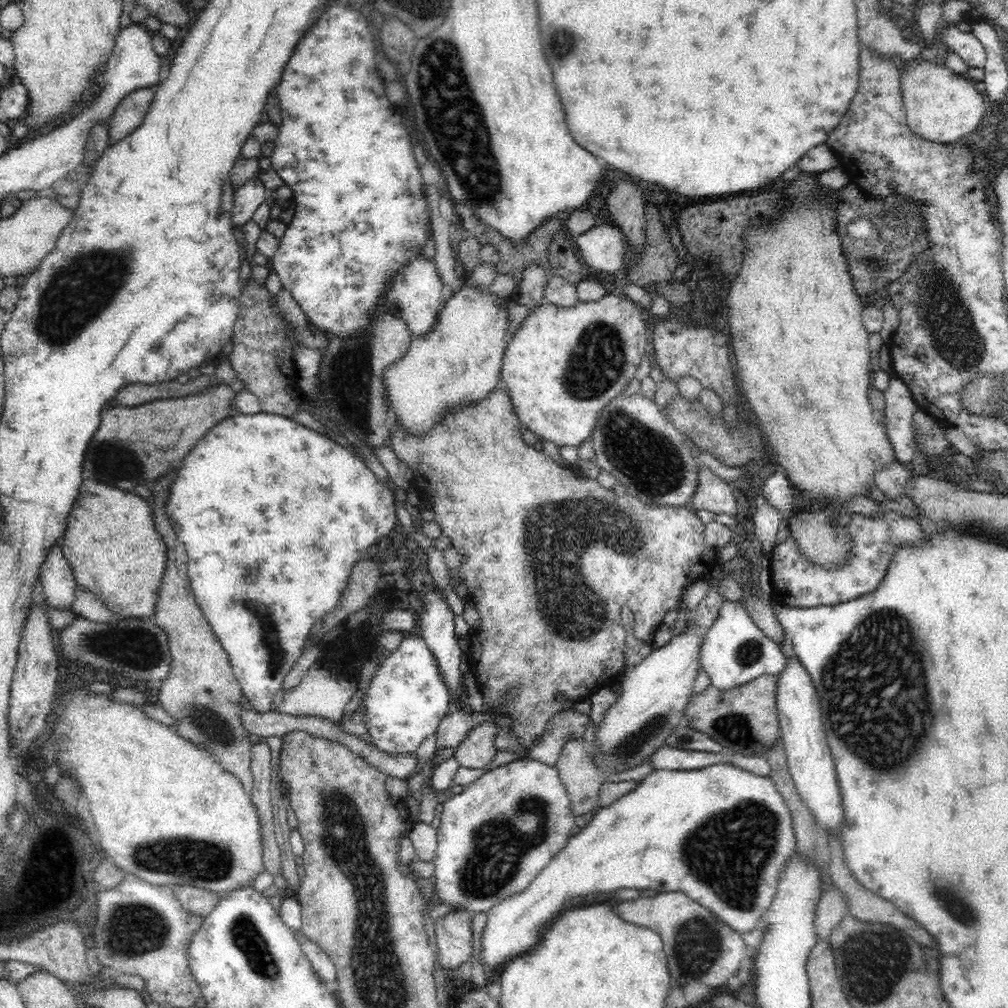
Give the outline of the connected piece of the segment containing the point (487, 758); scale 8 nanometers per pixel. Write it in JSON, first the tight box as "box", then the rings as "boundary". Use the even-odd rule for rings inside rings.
{"box":[453,720,502,770],"boundary":[[[493,720],[480,722],[468,733],[457,746],[453,754],[460,763],[460,767],[484,770],[496,760],[499,750],[496,749],[495,740],[502,727],[497,726]]]}

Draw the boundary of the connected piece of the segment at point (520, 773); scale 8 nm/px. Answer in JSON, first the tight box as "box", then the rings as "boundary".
{"box":[432,759,576,917],"boundary":[[[511,759],[471,782],[463,792],[444,803],[439,816],[438,848],[433,858],[432,876],[435,900],[448,902],[453,908],[461,908],[474,917],[478,912],[487,913],[504,898],[526,890],[572,838],[571,831],[576,826],[572,805],[556,766],[538,760]]]}

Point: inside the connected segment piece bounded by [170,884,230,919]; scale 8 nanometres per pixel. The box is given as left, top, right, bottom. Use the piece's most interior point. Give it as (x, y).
(200, 902)

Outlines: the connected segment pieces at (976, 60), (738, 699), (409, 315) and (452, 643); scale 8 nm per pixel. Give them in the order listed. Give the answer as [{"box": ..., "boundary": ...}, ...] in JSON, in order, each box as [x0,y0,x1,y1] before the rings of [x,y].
[{"box":[939,24,986,68],"boundary":[[[942,24],[939,26],[939,39],[970,67],[983,68],[986,53],[980,41],[968,29],[960,25]]]},{"box":[684,675,780,760],"boundary":[[[762,675],[729,691],[718,691],[710,685],[704,694],[691,698],[684,720],[687,719],[693,729],[719,742],[724,750],[745,758],[767,760],[767,752],[780,742],[776,697],[777,675]]]},{"box":[382,255,447,338],"boundary":[[[418,255],[403,270],[400,278],[392,282],[390,292],[382,300],[383,313],[394,315],[403,319],[411,330],[412,337],[420,338],[428,334],[438,324],[438,318],[444,310],[447,301],[447,293],[439,272],[436,270],[436,263]]]},{"box":[420,586,464,696],"boundary":[[[433,586],[424,597],[424,611],[420,617],[420,630],[422,630],[423,639],[429,646],[433,658],[437,658],[439,669],[443,681],[449,686],[451,690],[451,696],[456,696],[460,683],[464,680],[462,673],[460,673],[460,658],[462,658],[462,651],[460,651],[460,645],[458,644],[458,636],[454,631],[455,616],[450,608],[446,598],[439,591],[437,586]]]}]

